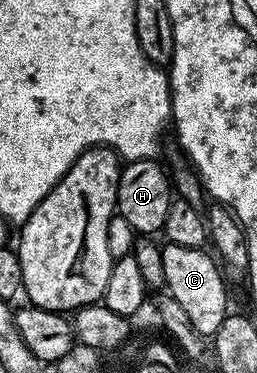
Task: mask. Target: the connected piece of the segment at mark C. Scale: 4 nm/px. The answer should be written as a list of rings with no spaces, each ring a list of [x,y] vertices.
[[[165,243],[160,252],[167,295],[174,297],[178,306],[186,310],[186,318],[194,330],[205,338],[215,337],[218,326],[222,326],[224,317],[230,312],[228,288],[224,285],[226,276],[219,263],[204,248]]]

